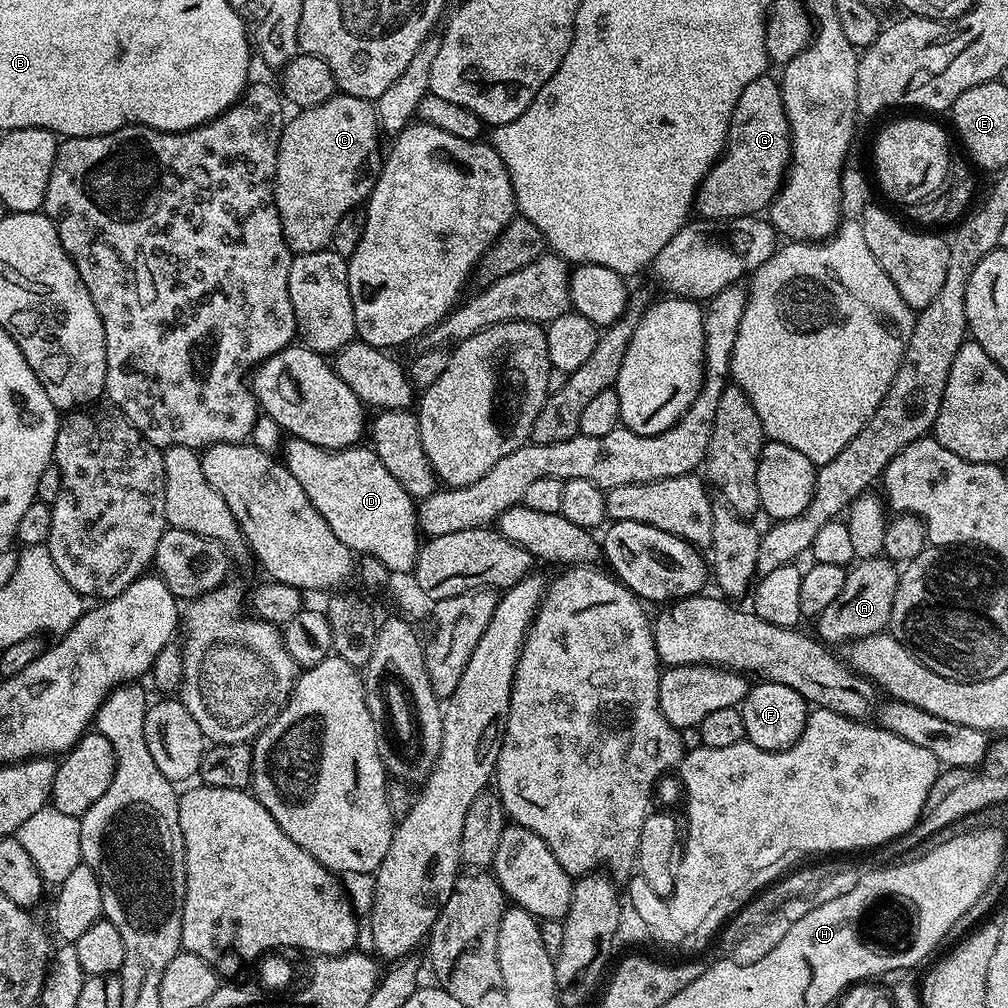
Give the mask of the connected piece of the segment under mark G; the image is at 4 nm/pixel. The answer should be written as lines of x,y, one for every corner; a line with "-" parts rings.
757,74
734,106
724,153
696,191
694,208
703,219
731,222
734,218
763,213
784,186
792,162
792,131
779,83
770,77

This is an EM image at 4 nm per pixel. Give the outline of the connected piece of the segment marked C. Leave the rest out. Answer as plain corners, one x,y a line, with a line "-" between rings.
343,94
334,95
318,106
299,109
295,114
297,116
294,117
293,120
291,117
291,119
285,123
284,129
282,130
282,138
278,142
278,162
276,163
276,183
274,185
276,209
280,215
280,221
282,222
282,234
286,238
286,242
293,253
323,252
332,243
334,226
338,226
338,218
342,218
342,214
346,214
346,210
350,210
351,208
359,209
361,205
367,201
368,196
374,190
376,179
380,177
382,167
382,148
380,152
382,133
380,131
380,123
376,117
376,105
373,101
354,98
353,96

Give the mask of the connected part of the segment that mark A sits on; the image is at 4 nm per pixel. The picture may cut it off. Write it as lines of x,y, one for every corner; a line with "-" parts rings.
883,555
853,563
846,582
842,582
838,598
830,602
820,616
815,617
815,635
825,645
834,646
832,644
843,645
885,631
890,622
890,610
894,606
894,594
899,581
897,565

